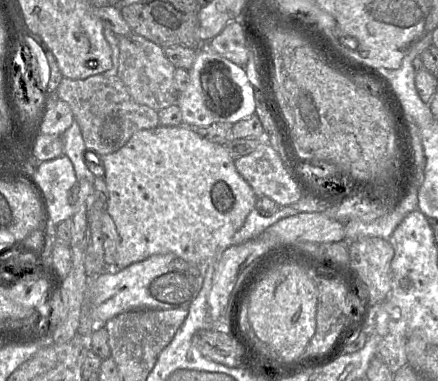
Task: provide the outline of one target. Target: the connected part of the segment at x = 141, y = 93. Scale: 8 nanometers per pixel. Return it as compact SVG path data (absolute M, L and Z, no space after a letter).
M137 34L119 35L118 44L117 76L125 84L131 98L136 103L146 105L155 111L175 104L179 96L174 80L176 67L167 59L164 49Z

